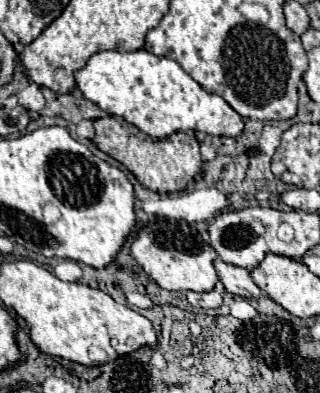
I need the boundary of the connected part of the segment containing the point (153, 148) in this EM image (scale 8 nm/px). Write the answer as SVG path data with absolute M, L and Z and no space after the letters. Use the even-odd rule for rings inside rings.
M104 116L94 120L96 136L92 142L114 160L122 162L142 186L160 192L182 192L188 182L194 180L194 176L202 170L202 158L200 158L200 144L194 138L194 134L176 132L162 140L152 140L148 134L138 130L136 126L128 124L124 118L118 116Z

